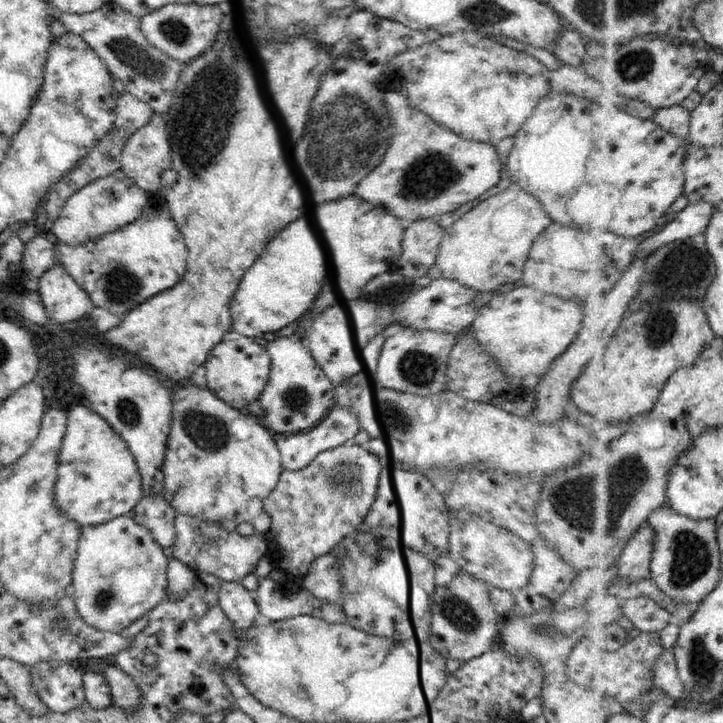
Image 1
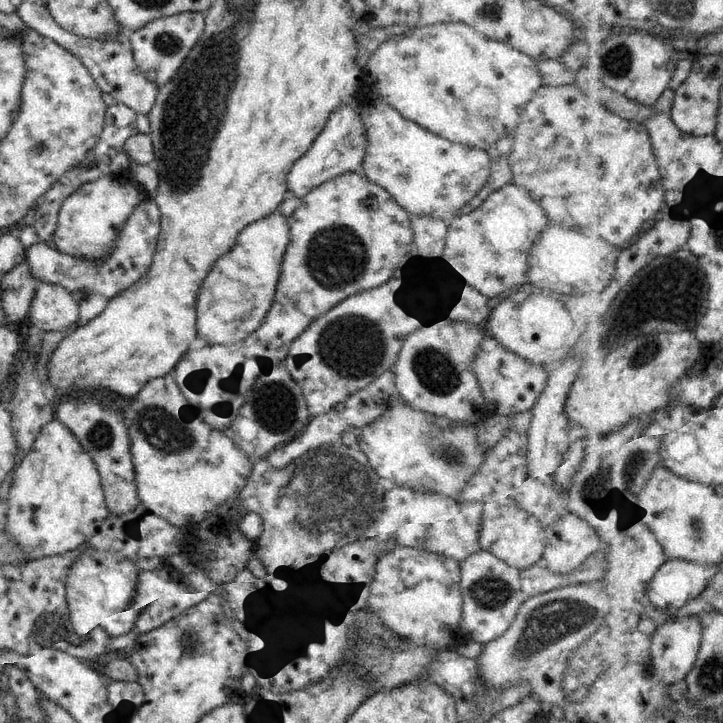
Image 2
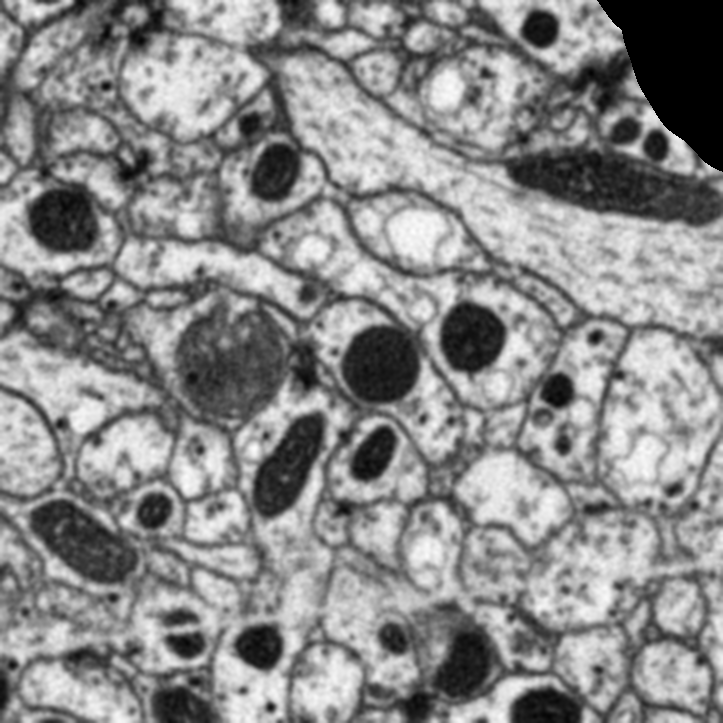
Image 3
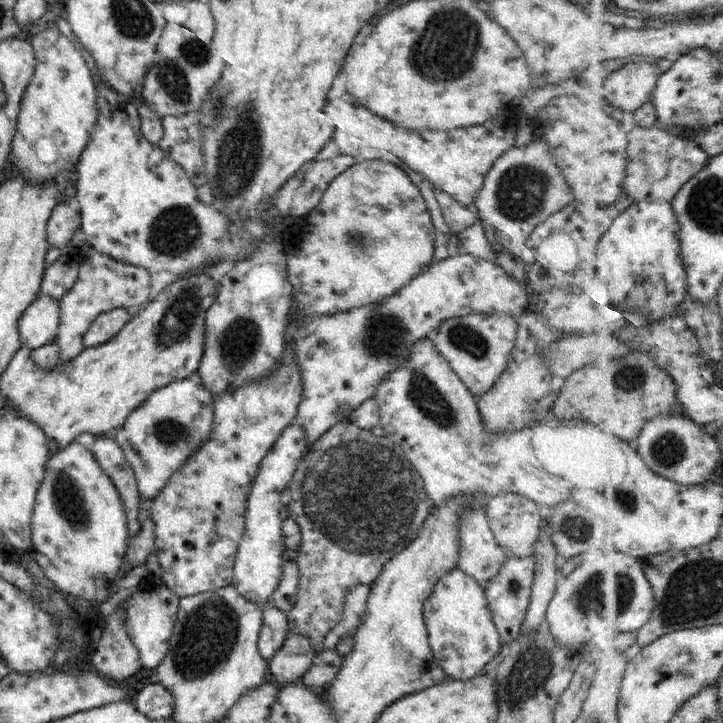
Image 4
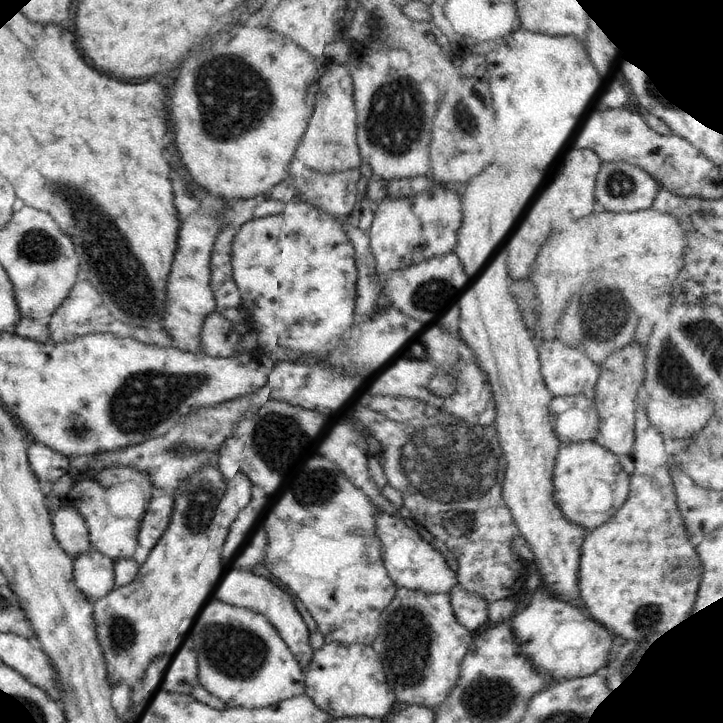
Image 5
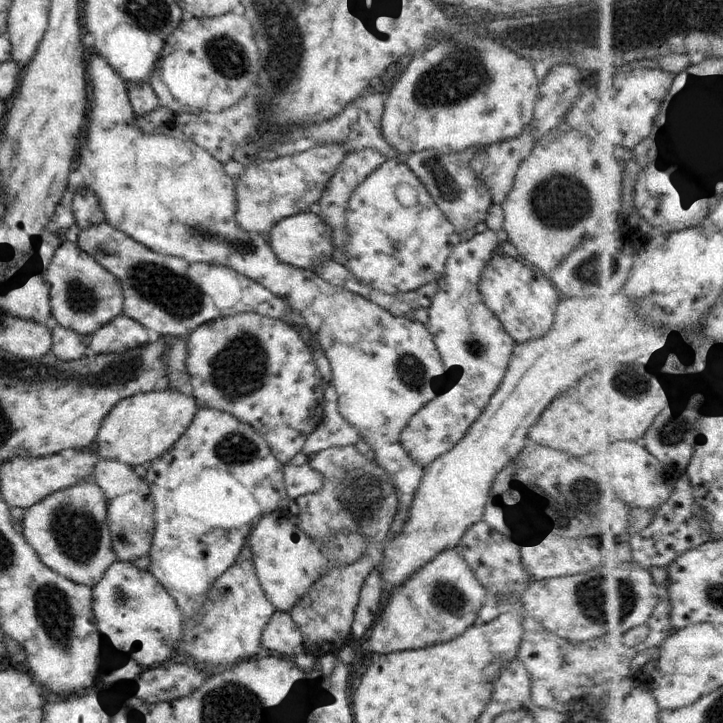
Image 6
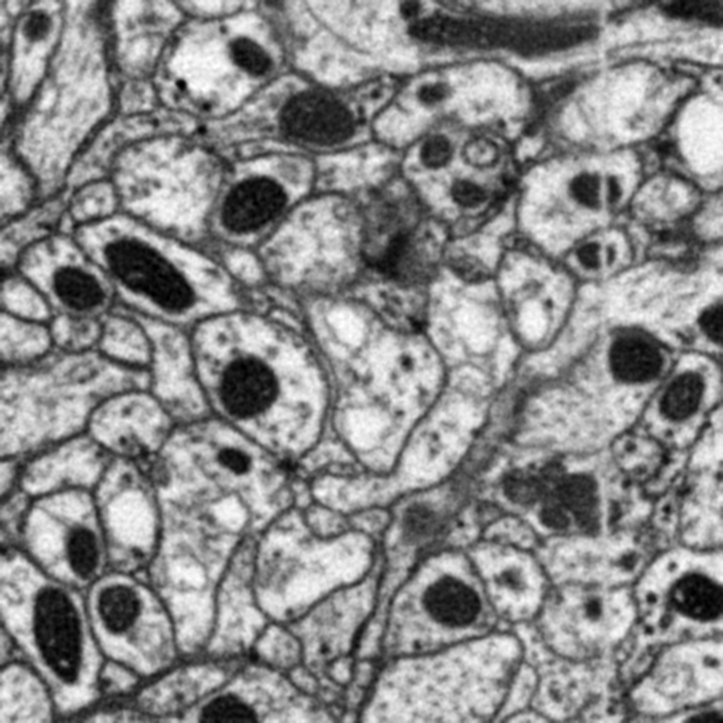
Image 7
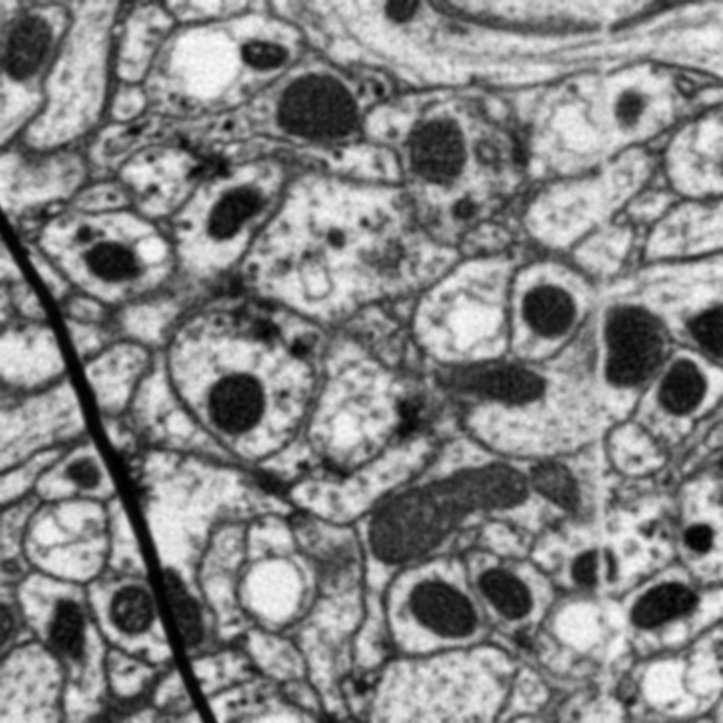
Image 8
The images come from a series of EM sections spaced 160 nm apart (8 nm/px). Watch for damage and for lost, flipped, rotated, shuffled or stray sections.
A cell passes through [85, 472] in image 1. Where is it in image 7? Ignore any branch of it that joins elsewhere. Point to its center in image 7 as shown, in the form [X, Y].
[62, 533]

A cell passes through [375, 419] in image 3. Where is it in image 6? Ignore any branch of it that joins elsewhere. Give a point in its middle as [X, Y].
[472, 340]

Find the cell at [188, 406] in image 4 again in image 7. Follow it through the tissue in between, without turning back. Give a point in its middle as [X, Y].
[134, 424]

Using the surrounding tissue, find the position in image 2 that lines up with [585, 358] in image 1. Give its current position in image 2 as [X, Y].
[583, 364]

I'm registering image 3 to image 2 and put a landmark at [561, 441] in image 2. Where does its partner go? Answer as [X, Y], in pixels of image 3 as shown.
[312, 581]

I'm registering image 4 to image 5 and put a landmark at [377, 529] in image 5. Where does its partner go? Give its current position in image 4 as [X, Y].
[262, 517]

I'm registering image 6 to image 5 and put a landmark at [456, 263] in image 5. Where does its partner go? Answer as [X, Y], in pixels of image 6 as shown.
[499, 346]

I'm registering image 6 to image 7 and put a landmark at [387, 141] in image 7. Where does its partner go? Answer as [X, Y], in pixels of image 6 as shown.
[392, 144]

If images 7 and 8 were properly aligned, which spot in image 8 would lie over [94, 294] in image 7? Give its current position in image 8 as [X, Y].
[73, 302]

